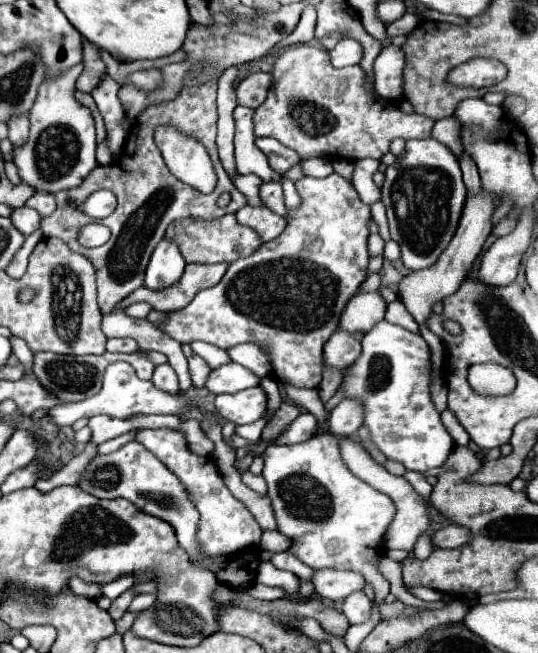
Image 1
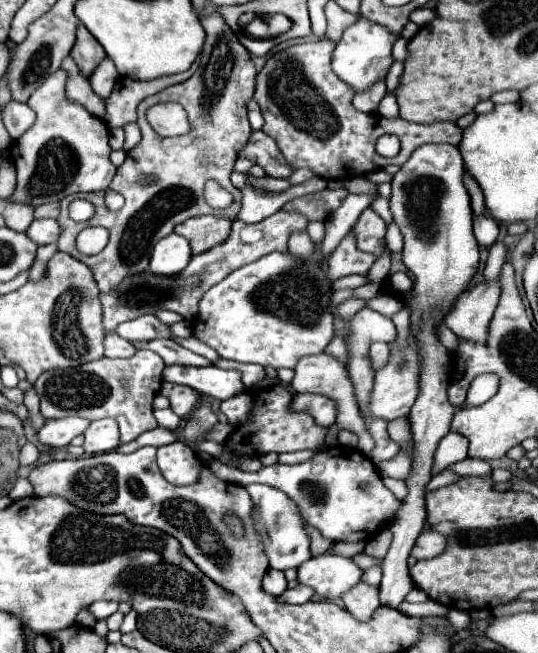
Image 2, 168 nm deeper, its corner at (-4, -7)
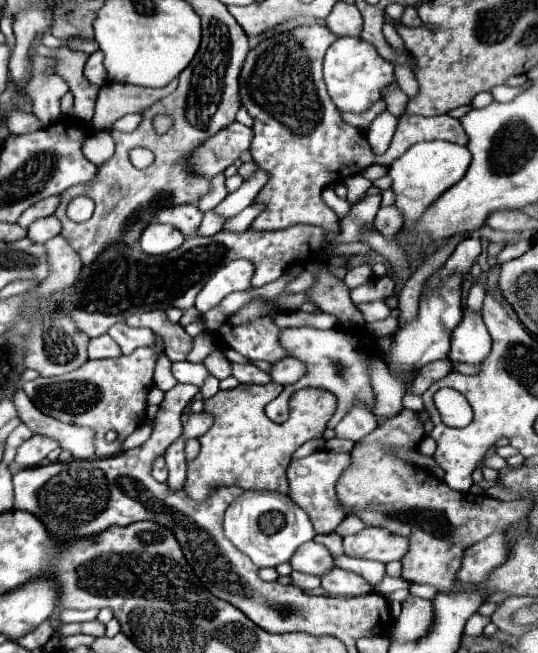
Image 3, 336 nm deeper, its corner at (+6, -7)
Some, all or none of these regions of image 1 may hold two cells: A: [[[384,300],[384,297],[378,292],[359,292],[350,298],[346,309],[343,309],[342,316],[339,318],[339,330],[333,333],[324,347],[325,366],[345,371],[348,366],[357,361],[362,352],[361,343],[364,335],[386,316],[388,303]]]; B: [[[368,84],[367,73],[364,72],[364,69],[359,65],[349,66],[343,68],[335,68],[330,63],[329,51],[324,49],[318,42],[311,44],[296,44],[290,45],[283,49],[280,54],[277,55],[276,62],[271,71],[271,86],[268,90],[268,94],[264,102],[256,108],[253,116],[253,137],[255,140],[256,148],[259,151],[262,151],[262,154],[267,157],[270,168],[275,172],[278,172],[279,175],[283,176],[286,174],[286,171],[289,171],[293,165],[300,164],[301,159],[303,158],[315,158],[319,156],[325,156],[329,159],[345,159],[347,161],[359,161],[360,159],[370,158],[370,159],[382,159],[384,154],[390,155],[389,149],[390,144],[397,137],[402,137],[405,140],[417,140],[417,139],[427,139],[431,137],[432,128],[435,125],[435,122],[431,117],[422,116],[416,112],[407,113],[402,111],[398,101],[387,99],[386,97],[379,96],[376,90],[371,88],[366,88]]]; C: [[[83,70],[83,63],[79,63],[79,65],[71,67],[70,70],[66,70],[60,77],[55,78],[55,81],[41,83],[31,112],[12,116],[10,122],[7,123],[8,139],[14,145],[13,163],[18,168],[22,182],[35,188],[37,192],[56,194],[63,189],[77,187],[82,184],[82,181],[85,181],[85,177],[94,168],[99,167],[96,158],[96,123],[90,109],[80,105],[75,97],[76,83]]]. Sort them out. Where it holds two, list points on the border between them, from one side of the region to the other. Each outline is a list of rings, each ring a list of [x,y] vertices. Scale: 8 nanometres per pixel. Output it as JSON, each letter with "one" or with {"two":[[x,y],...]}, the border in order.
{"A":{"two":[[339,330],[361,331],[364,334]]},"B":{"two":[[255,140],[262,136],[276,138],[291,148],[301,158]]},"C":{"two":[[29,114],[26,140],[23,145],[18,145],[14,148]]}}

